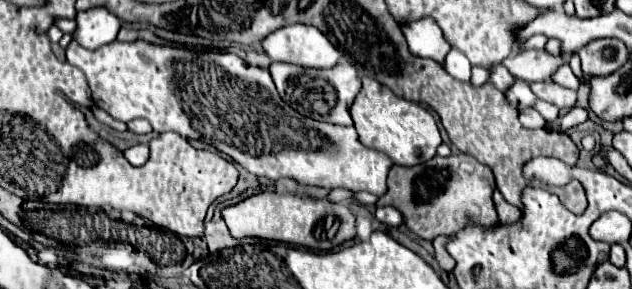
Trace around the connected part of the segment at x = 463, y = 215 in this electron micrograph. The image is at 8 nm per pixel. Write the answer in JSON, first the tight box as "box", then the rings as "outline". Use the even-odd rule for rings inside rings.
{"box":[377,153,499,241],"outline":[[[457,153],[449,157],[435,155],[427,163],[403,167],[393,165],[389,169],[387,179],[389,191],[379,199],[377,207],[393,205],[405,215],[407,227],[423,237],[433,241],[437,235],[453,235],[461,231],[469,223],[481,227],[493,227],[499,223],[493,191],[495,191],[495,177],[491,167],[479,163],[473,155]]]}

